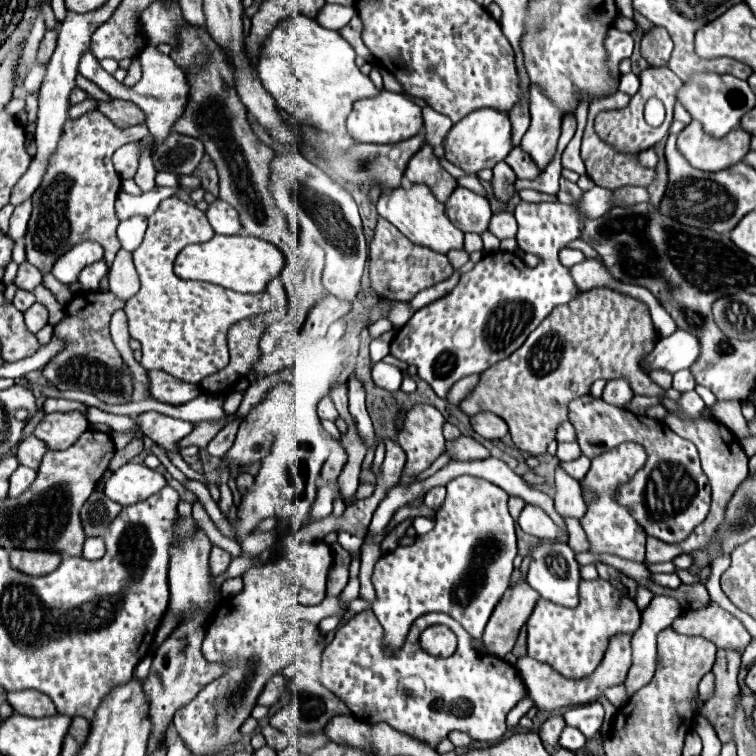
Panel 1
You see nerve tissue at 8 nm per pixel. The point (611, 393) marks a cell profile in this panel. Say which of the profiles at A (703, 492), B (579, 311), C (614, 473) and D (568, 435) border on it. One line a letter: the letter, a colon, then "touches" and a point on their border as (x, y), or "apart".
A: touches (611, 404)
B: touches (625, 381)
C: apart
D: apart

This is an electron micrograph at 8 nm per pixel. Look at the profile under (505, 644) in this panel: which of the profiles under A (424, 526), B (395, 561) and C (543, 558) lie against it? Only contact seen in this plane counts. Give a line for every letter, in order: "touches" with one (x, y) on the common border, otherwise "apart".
A: apart
B: touches (492, 611)
C: touches (533, 589)

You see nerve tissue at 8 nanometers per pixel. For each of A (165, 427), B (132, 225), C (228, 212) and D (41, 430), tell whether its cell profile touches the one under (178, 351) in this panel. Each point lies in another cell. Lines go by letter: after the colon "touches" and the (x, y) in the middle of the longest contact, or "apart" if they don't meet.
A: apart
B: touches (143, 236)
C: touches (209, 222)
D: apart

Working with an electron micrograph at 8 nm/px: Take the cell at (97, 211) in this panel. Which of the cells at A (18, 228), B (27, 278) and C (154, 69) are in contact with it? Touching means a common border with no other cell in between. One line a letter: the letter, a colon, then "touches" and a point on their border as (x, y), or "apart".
A: touches (28, 219)
B: touches (35, 267)
C: touches (147, 129)

